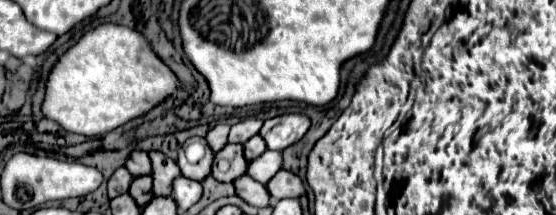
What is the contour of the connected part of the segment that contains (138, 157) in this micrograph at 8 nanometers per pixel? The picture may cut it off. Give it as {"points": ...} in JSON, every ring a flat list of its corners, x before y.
{"points":[[133,152,131,158,127,160,125,168,129,168,129,172,133,176,149,176,151,174,151,158,147,152]]}

